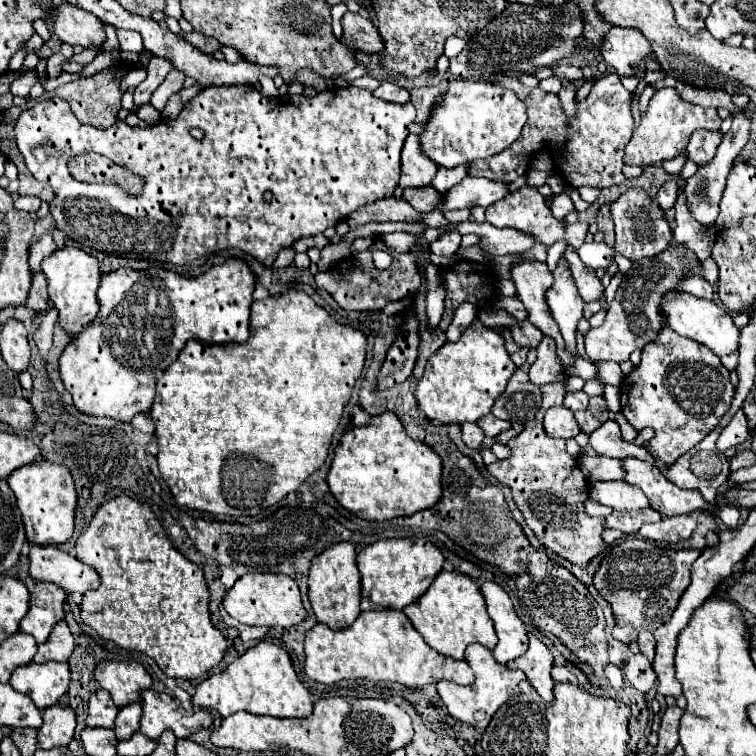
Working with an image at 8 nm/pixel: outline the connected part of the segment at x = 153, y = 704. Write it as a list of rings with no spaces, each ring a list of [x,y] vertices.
[[[154,690],[142,692],[142,718],[140,732],[152,740],[158,740],[164,730],[172,730],[176,738],[188,738],[212,724],[212,716],[206,710],[186,716],[168,694]]]

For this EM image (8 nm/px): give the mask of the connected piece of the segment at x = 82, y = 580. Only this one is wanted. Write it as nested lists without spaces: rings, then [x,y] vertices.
[[[30,546],[30,576],[40,582],[58,584],[70,594],[84,594],[100,586],[100,576],[96,570],[86,568],[56,546]]]

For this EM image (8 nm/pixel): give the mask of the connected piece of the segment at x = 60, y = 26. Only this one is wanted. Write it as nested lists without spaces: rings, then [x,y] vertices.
[[[68,2],[58,6],[58,14],[54,16],[54,32],[62,42],[82,48],[100,50],[106,42],[104,24],[100,18]]]

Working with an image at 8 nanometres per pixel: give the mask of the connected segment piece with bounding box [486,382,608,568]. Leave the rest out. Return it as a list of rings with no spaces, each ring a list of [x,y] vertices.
[[[564,382],[548,384],[548,386],[542,386],[540,390],[542,390],[542,410],[536,414],[532,422],[524,424],[524,430],[516,438],[508,442],[508,448],[512,452],[510,458],[498,460],[486,466],[486,470],[498,482],[502,482],[504,486],[510,486],[512,498],[520,508],[528,528],[536,534],[538,542],[546,550],[566,558],[568,562],[580,568],[586,568],[594,556],[606,552],[608,548],[600,536],[602,518],[588,518],[584,514],[582,502],[590,496],[588,482],[580,472],[576,460],[566,452],[564,440],[554,440],[546,436],[542,428],[542,418],[546,408],[554,404],[562,404],[564,400],[564,394],[566,394]]]

